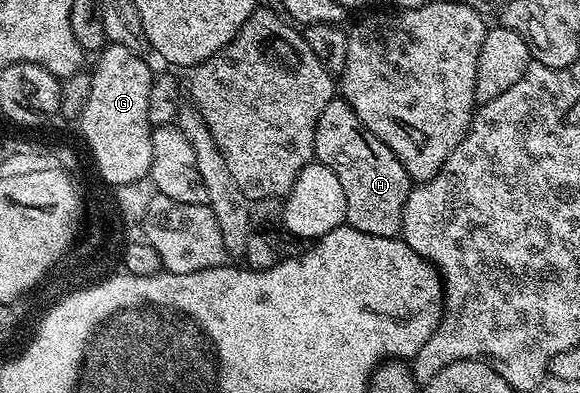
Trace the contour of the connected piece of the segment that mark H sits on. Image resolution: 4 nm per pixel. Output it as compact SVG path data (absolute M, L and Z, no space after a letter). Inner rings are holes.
M335 97L323 109L315 129L313 153L316 162L329 166L339 177L347 197L345 223L371 237L396 239L403 225L403 209L411 190L411 180L403 169L399 157L375 137L359 121L359 117L344 99Z

